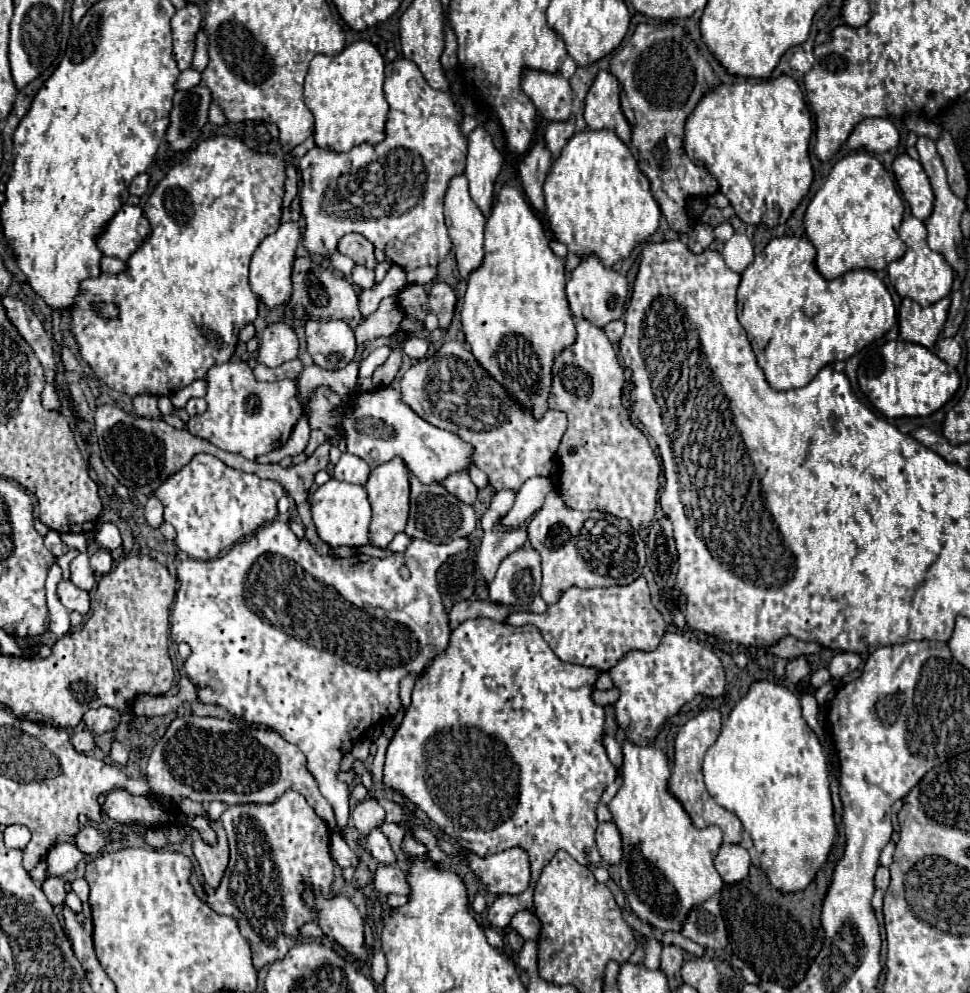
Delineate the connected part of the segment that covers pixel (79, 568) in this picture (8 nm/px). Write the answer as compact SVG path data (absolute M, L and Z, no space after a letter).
M81 551L73 561L71 561L71 581L85 591L91 591L95 587L95 573L89 565L89 555L87 551Z

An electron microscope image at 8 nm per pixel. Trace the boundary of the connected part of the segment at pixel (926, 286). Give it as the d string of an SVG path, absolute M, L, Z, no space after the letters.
M915 217L905 219L901 223L901 227L899 227L899 237L907 245L907 251L905 251L905 255L901 259L889 263L889 267L887 267L889 279L895 285L899 297L909 297L909 299L917 301L921 307L927 307L927 305L937 303L945 295L949 295L951 287L953 287L953 271L943 261L943 257L939 253L935 253L935 251L931 251L927 247L925 223L915 219Z

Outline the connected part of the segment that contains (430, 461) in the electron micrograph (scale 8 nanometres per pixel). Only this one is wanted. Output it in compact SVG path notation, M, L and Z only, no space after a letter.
M383 387L373 393L357 393L353 405L337 415L339 435L345 435L347 453L361 457L369 467L401 457L409 471L421 483L443 483L443 479L453 471L465 471L471 463L471 447L457 435L433 427L421 419L407 403L401 401L401 391Z

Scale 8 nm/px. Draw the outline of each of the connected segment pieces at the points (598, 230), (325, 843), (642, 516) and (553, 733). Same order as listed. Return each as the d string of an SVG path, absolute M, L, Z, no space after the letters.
M611 129L575 133L563 147L561 155L553 159L547 179L543 183L543 193L549 229L553 237L565 243L569 251L577 255L595 253L607 267L611 267L617 259L627 257L637 243L645 241L659 227L661 211L649 189L649 181L639 171L631 149Z
M287 791L277 803L257 807L257 805L233 805L221 815L223 829L229 837L231 859L229 867L221 879L217 891L211 891L207 897L207 905L225 917L233 917L241 929L241 935L251 943L255 967L261 969L263 965L273 963L273 959L281 959L289 947L293 947L299 927L307 921L313 921L313 913L301 901L301 881L303 873L315 873L315 891L329 897L331 895L331 881L333 881L333 859L329 855L329 829L315 811L307 805L303 795L295 791Z
M583 317L575 319L577 339L571 347L563 349L561 355L553 361L553 383L547 399L549 409L561 409L569 417L569 427L563 435L563 441L557 451L557 463L563 467L563 473L557 477L557 487L565 495L565 505L579 511L605 511L617 517L625 517L637 527L637 531L655 515L657 489L659 489L659 463L647 441L647 437L627 419L627 411L621 405L621 389L625 383L623 369L617 361L611 341L603 329L595 327Z
M469 619L461 623L453 631L453 639L449 643L449 651L441 655L441 659L433 659L433 667L429 667L429 675L423 675L421 679L415 681L413 687L413 701L411 707L407 709L403 723L395 731L389 749L387 749L387 759L385 759L385 773L383 773L383 785L403 793L411 803L415 803L435 825L439 825L453 843L459 843L463 849L473 851L473 853L501 853L509 847L523 847L529 855L531 863L531 883L527 891L519 895L501 895L495 899L495 903L487 909L487 917L493 929L501 931L505 929L515 913L531 909L533 907L533 887L535 881L541 873L541 869L553 859L557 849L565 849L575 861L595 867L595 863L601 861L595 845L595 829L597 829L597 819L595 819L595 809L599 805L599 797L605 791L609 783L615 781L617 769L609 761L605 747L603 747L603 729L605 729L605 707L597 705L593 701L593 685L599 677L599 671L591 667L579 667L579 665L569 665L563 663L561 659L555 657L551 647L545 643L541 637L541 631L535 625L523 625L523 627L513 627L509 623L497 623L493 619Z

